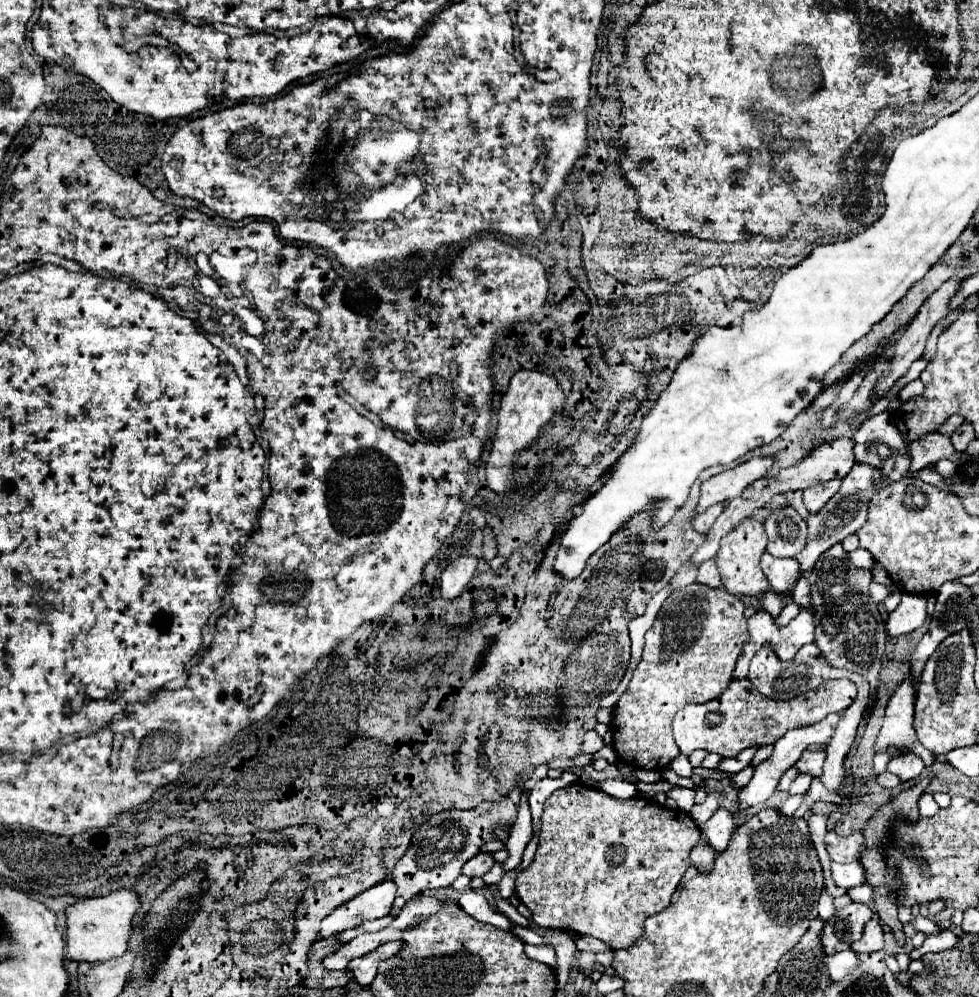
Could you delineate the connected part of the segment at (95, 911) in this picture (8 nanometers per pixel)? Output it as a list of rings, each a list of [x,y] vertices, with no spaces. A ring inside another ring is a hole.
[[[131,890],[109,892],[99,898],[81,898],[65,908],[67,914],[67,960],[75,962],[105,962],[123,956],[127,950],[127,940],[133,932],[131,920],[139,908],[139,898]]]

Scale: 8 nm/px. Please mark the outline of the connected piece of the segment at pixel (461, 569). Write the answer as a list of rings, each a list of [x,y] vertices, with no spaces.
[[[459,556],[457,560],[449,562],[449,566],[441,574],[441,594],[447,600],[457,598],[469,580],[473,578],[473,572],[477,568],[477,558],[475,556]]]

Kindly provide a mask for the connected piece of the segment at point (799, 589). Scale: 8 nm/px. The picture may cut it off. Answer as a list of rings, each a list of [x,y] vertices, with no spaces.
[[[805,576],[799,580],[799,586],[795,586],[795,592],[793,592],[793,602],[795,602],[797,606],[805,606],[805,608],[811,604],[809,582],[807,582],[807,578],[805,578]]]

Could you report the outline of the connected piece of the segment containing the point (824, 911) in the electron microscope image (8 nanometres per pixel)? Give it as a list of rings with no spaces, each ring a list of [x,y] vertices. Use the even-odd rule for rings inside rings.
[[[823,885],[823,890],[821,890],[821,898],[819,898],[819,918],[821,920],[827,920],[829,914],[835,912],[833,908],[833,898],[827,894],[826,887]]]

